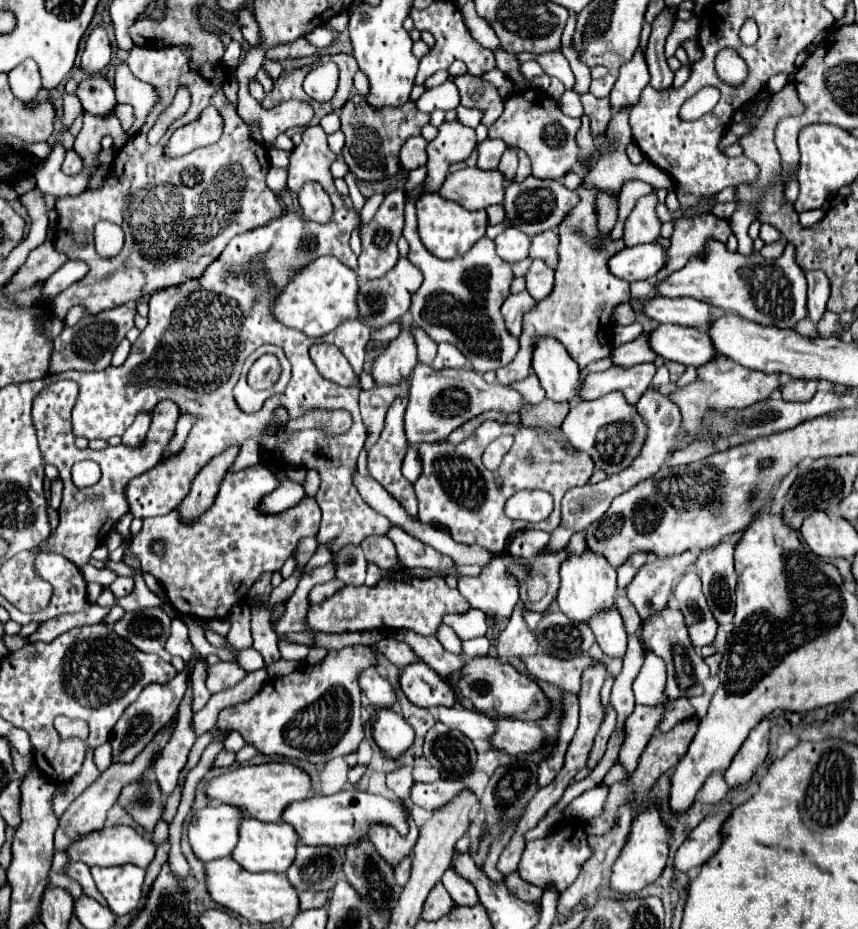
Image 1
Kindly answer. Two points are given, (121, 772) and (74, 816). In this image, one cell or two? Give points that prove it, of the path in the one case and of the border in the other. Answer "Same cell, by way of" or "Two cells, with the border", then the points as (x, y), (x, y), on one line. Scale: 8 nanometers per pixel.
Same cell, by way of (94, 792), (77, 818)

